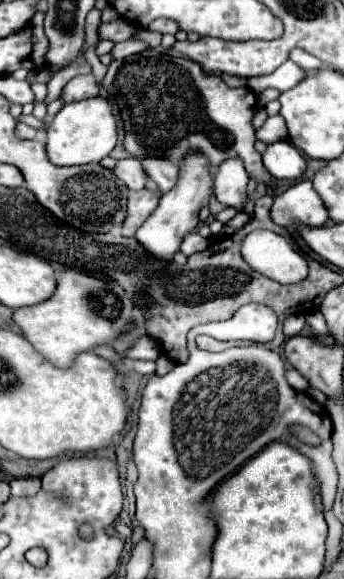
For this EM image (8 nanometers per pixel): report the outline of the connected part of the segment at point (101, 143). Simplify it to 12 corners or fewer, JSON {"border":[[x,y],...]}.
{"border":[[107,98],[65,104],[47,126],[57,166],[99,162],[117,142]]}

